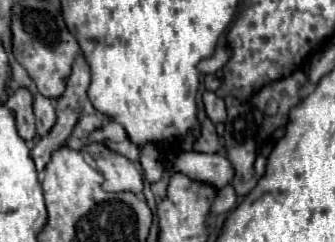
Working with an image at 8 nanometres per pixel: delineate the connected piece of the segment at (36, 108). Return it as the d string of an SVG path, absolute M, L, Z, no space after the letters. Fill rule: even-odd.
M35 92L33 94L33 112L35 112L37 134L45 136L51 130L51 126L55 124L55 102L51 98L45 98L43 94Z

